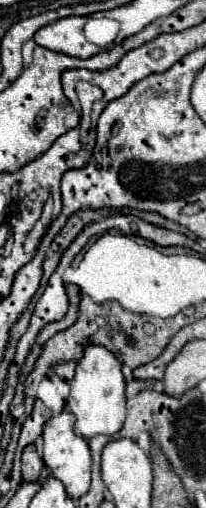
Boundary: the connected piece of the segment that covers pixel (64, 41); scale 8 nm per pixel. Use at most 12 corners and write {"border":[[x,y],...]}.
{"border":[[84,16],[60,18],[34,42],[68,56],[100,52],[84,38]]}

